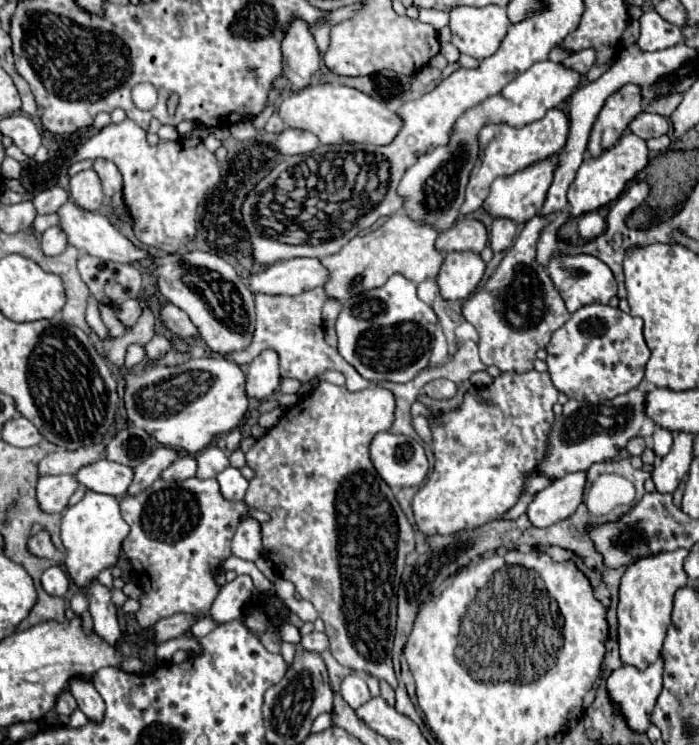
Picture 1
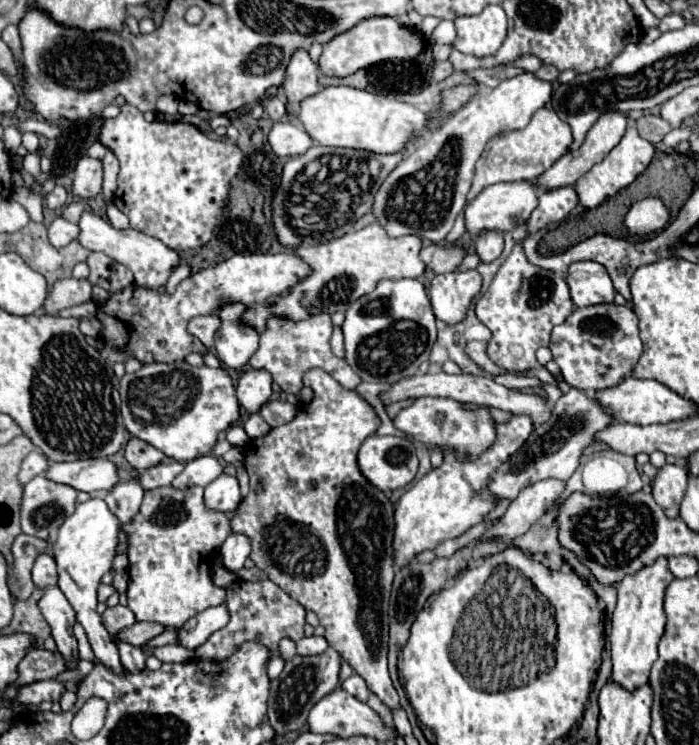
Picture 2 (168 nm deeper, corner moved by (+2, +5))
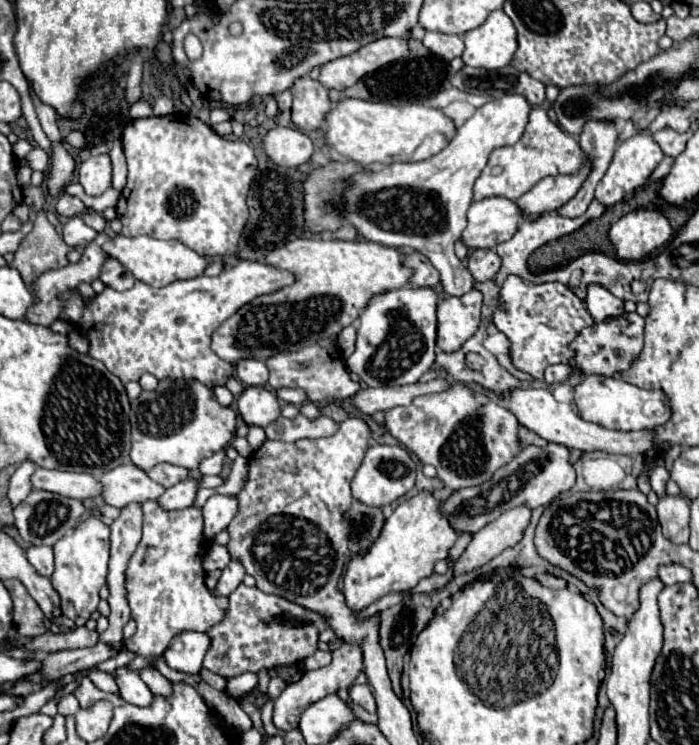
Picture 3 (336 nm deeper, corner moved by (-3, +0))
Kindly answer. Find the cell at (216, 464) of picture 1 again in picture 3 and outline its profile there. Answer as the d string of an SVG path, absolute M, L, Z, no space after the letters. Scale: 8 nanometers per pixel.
M186 479L180 481L178 485L166 489L160 497L158 497L158 505L166 511L176 511L176 509L184 509L190 507L194 503L196 497L196 489L198 489L198 481L196 479Z

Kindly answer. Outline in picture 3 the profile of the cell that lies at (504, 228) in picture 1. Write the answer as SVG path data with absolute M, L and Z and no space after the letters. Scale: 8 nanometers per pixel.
M476 249L468 257L468 271L478 283L494 279L498 269L500 269L500 257L492 249Z

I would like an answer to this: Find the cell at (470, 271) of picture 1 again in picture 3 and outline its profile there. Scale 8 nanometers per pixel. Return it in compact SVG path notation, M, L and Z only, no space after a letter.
M472 289L462 297L446 297L438 305L438 337L436 345L446 351L458 351L480 325L482 293Z

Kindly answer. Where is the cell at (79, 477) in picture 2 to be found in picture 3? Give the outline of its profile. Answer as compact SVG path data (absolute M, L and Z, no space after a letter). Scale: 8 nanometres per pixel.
M36 469L30 477L32 489L58 493L62 497L72 499L94 499L102 489L98 489L98 481L86 473L68 473L68 471L50 471L50 469Z

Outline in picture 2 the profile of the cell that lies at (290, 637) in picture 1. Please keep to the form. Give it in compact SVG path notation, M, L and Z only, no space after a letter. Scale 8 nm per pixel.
M283 638L279 642L279 654L285 658L285 660L291 660L295 654L297 654L297 648L295 648L295 642L291 638Z

